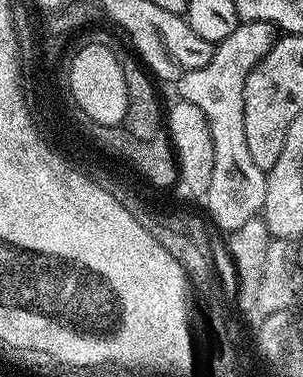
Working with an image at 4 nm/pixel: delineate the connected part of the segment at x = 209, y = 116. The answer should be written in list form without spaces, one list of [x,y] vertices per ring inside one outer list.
[[[240,21],[238,28],[223,42],[215,46],[215,55],[209,60],[206,70],[188,70],[178,79],[179,94],[182,101],[197,104],[201,112],[205,112],[205,120],[209,124],[209,132],[213,136],[213,176],[205,191],[207,210],[211,218],[225,232],[240,230],[243,225],[258,219],[266,204],[267,176],[264,170],[253,164],[253,156],[249,156],[249,144],[245,144],[245,80],[249,80],[249,72],[273,48],[277,37],[274,22]]]

